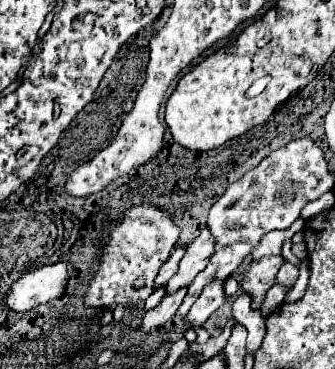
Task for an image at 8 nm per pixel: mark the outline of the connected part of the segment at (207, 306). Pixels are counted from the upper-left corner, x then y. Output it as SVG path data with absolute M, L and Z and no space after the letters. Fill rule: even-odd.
M215 280L211 284L207 284L203 288L203 292L199 294L199 298L195 300L195 304L191 306L191 310L185 316L187 326L197 328L203 326L205 320L223 304L225 294L223 294L223 280Z

